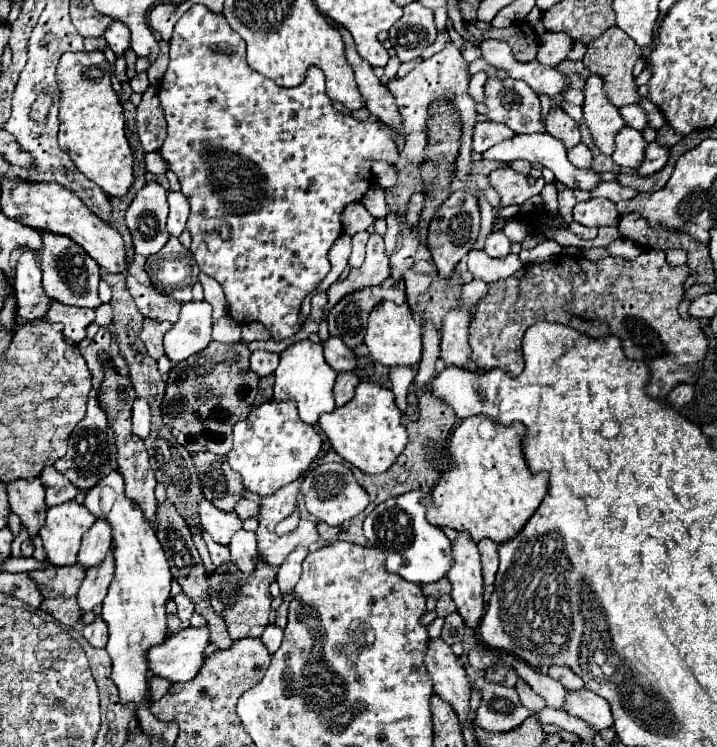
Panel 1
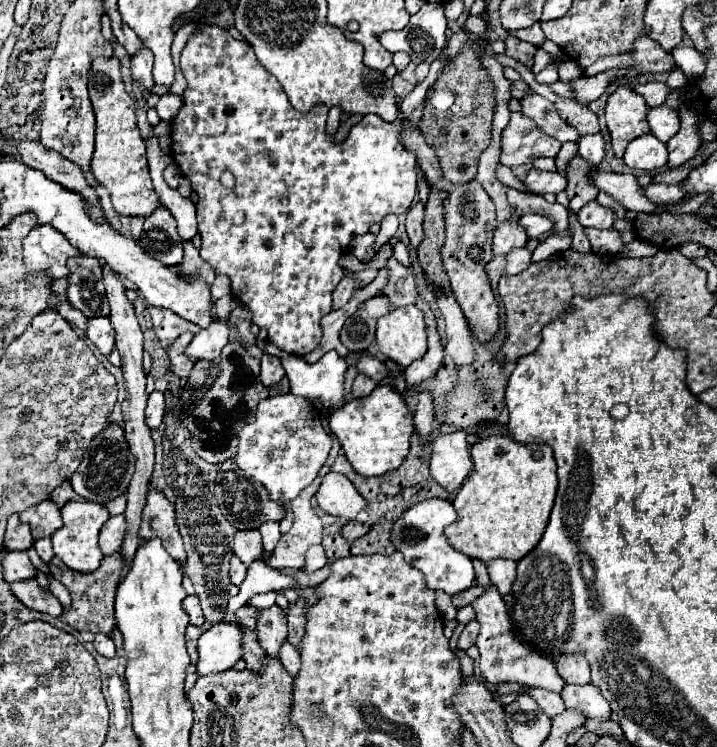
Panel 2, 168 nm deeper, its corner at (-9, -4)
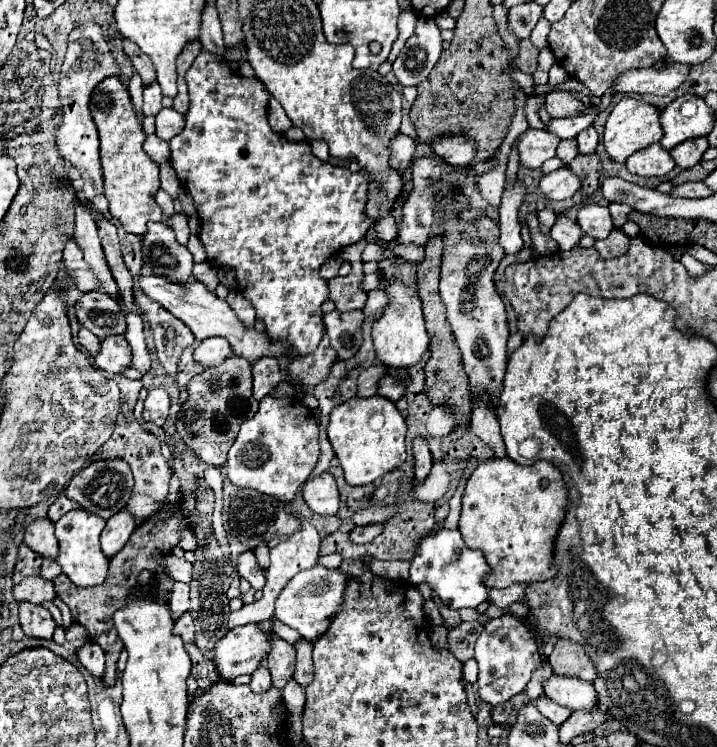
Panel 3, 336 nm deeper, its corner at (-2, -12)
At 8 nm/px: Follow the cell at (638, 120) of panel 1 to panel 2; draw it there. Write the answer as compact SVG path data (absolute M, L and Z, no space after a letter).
M667 104L649 110L649 126L651 134L655 134L661 142L669 142L679 132L679 112Z

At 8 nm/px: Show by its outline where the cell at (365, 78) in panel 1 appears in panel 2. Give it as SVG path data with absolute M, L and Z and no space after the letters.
M397 122L397 124L401 126L403 144L407 144L407 148L411 148L417 154L417 162L419 162L430 187L447 193L447 198L445 198L447 240L445 240L443 252L441 252L443 254L443 266L445 266L453 294L455 294L465 318L467 318L471 332L475 334L475 338L479 342L487 344L499 332L499 306L497 306L497 300L493 296L493 288L491 288L491 282L487 278L487 272L485 272L485 266L493 258L491 240L493 240L493 232L497 228L493 200L489 198L489 194L485 192L485 188L477 180L469 180L465 184L452 184L445 181L442 177L441 168L439 168L439 160L437 160L433 148L427 146L427 142L423 140L421 132L417 132L415 126L405 126L403 122Z

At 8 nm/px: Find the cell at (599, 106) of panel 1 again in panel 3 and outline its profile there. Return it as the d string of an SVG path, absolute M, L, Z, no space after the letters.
M622 98L614 106L614 110L610 112L610 116L606 120L606 128L604 128L604 140L602 142L604 142L608 156L614 162L624 164L628 160L628 156L632 156L634 152L658 142L662 138L662 128L660 128L658 116L660 116L660 110L656 106L646 104L646 102L638 102L634 98Z

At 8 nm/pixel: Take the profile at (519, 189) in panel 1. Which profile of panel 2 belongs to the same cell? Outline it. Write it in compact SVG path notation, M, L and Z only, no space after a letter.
M531 170L523 182L531 192L535 194L559 194L567 186L567 176L559 172L541 172L541 170Z

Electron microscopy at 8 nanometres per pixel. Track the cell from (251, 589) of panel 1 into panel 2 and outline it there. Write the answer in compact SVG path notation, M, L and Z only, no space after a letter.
M271 606L261 610L257 618L259 644L273 658L279 658L281 644L287 640L287 616L279 606Z

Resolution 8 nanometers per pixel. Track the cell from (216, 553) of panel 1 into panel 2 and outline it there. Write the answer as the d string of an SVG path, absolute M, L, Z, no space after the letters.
M233 558L233 560L231 560L231 582L233 582L235 586L241 586L241 582L245 580L245 574L247 574L245 564L243 564L239 558Z

